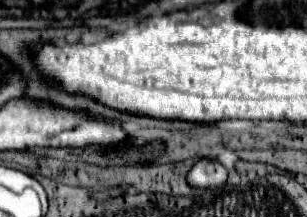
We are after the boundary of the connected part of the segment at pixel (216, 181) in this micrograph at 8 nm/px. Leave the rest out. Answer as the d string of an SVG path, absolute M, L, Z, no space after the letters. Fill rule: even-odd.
M199 160L187 174L191 188L221 188L227 182L227 168L215 160Z

